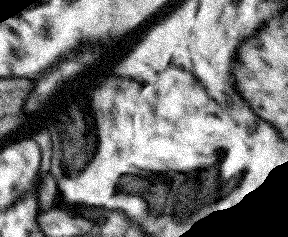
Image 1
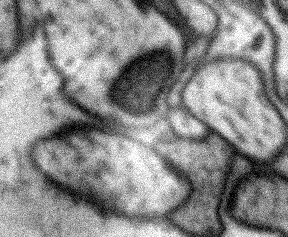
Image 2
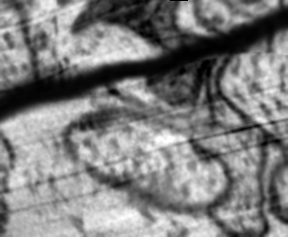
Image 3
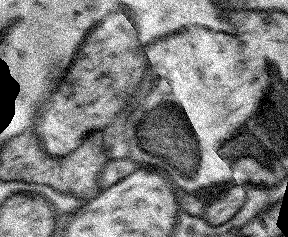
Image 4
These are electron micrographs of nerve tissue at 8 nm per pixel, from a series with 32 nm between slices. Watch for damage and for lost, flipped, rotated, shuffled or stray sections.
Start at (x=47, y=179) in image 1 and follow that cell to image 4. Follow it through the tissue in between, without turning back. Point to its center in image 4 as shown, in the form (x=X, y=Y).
(x=191, y=205)

